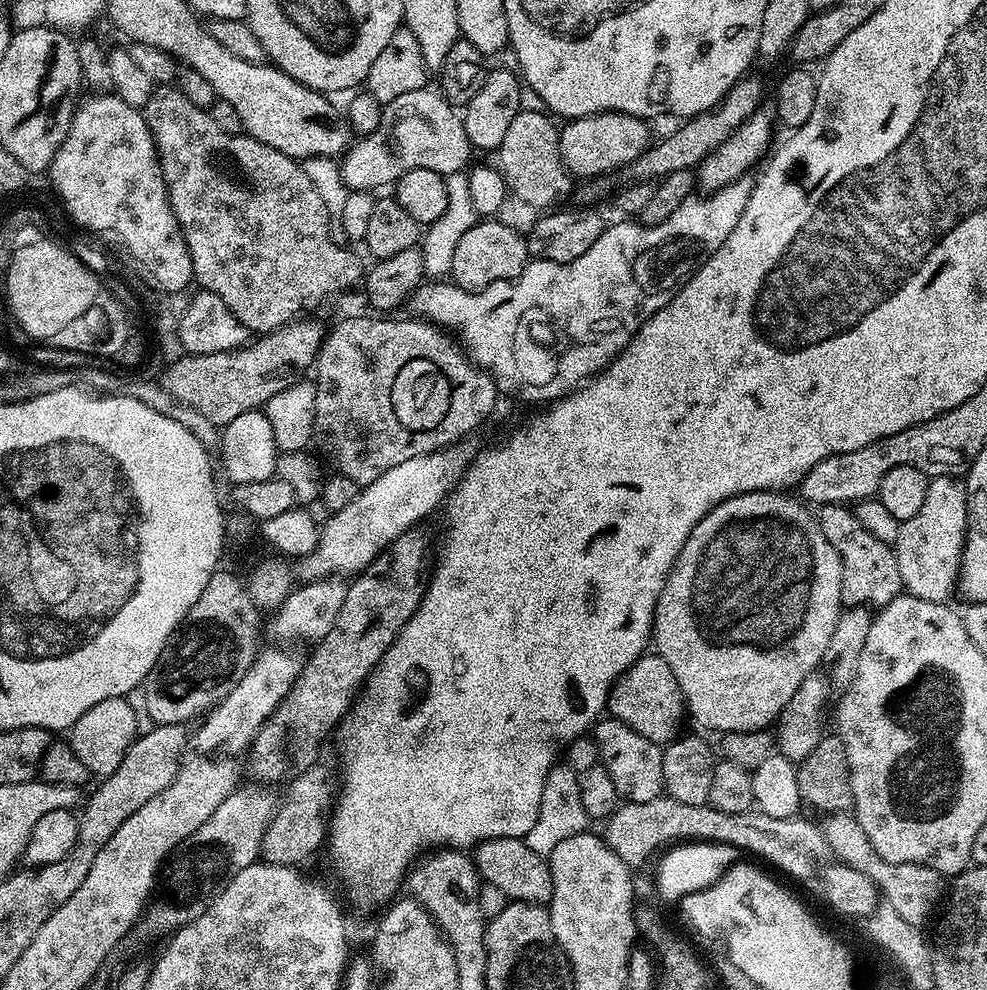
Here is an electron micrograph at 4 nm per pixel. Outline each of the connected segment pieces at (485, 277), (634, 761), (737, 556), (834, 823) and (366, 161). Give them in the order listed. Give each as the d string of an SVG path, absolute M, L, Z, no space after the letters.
M484 218L470 226L466 234L462 234L454 250L450 280L467 292L481 292L499 280L516 281L529 259L528 241L521 233L519 236L510 225L503 224L500 218Z
M601 718L594 725L594 739L600 751L600 763L610 770L610 779L618 786L618 794L625 801L633 804L650 802L661 795L664 779L662 778L661 745L642 738L638 730L630 730L621 720Z
M783 491L743 492L740 496L714 506L714 510L710 510L710 514L706 514L706 518L702 518L698 526L694 526L690 538L686 538L686 546L682 546L656 603L656 613L652 619L655 651L664 659L666 666L674 670L674 678L678 678L678 686L684 695L687 715L691 719L693 716L702 727L709 728L710 731L716 732L715 734L767 729L779 717L786 702L790 702L794 690L798 690L798 686L802 686L806 677L821 667L820 659L823 661L827 657L834 626L838 626L842 611L842 562L834 546L826 542L826 534L822 534L815 515L811 511L808 513L808 508L799 499L791 500L788 496L791 495Z
M831 813L821 821L821 832L828 849L839 863L850 866L851 869L865 874L880 888L885 903L891 905L903 921L923 925L923 920L937 911L942 900L942 888L940 873L934 871L930 866L911 864L910 862L898 862L890 864L874 850L866 832L862 830L861 824L856 820L855 815L849 813Z
M425 86L402 94L384 105L378 130L361 137L340 162L340 173L349 191L375 191L393 185L409 170L428 169L443 176L461 172L474 149L466 136L457 109L435 89Z

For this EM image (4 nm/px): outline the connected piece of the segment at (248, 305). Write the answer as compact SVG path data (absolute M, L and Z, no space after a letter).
M160 86L153 91L152 96L142 107L142 111L144 114L144 121L148 124L148 129L152 131L152 137L154 138L154 142L156 143L156 153L160 156L160 169L162 170L162 174L164 175L164 181L166 182L166 190L168 191L168 201L170 202L172 209L174 210L174 214L176 215L176 221L180 224L180 232L184 235L184 241L186 242L186 246L190 250L190 256L192 258L192 275L194 277L195 283L199 285L203 291L213 292L214 294L218 294L218 298L222 298L222 302L226 302L226 306L230 306L230 314L234 314L234 318L238 318L238 322L242 322L242 326L246 326L249 330L249 333L252 334L263 334L265 332L273 332L274 330L278 330L282 325L290 323L292 320L297 319L301 314L312 314L316 307L319 304L324 304L327 302L331 296L336 296L339 292L344 292L347 288L352 288L361 283L362 280L362 268L360 272L360 260L355 256L354 253L351 252L348 247L345 246L339 239L338 241L332 237L332 228L334 232L334 224L330 219L328 211L326 210L326 205L322 203L322 198L318 194L318 190L314 190L314 182L310 182L310 178L306 178L306 174L304 173L303 167L297 161L293 160L291 156L287 156L286 154L282 154L278 150L274 150L270 146L266 146L262 142L258 142L254 137L249 136L247 134L226 134L226 130L221 130L217 124L214 122L214 118L212 117L211 111L205 110L203 108L199 108L198 106L194 106L194 102L190 102L190 98L186 98L186 94L182 94L180 92L179 87L176 86Z

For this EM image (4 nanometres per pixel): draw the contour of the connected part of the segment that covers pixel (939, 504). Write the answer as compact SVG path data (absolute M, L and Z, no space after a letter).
M943 475L931 477L928 481L928 489L926 490L926 498L922 501L922 506L918 509L918 514L914 514L914 518L903 521L900 525L900 533L894 545L896 553L896 561L898 562L898 574L902 574L902 582L904 583L903 591L910 596L918 598L926 598L927 600L947 601L951 592L955 593L958 588L960 578L960 559L964 553L964 540L968 536L968 490L963 479L957 478L955 475Z

